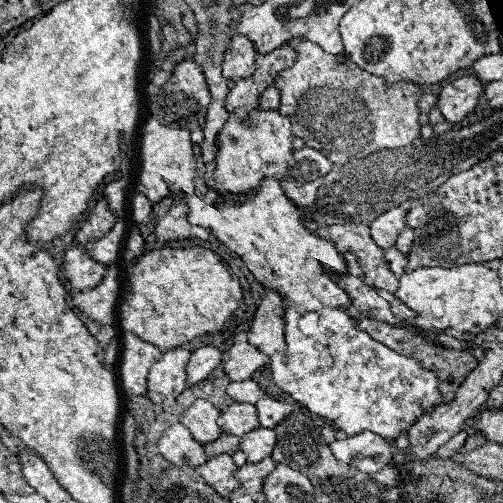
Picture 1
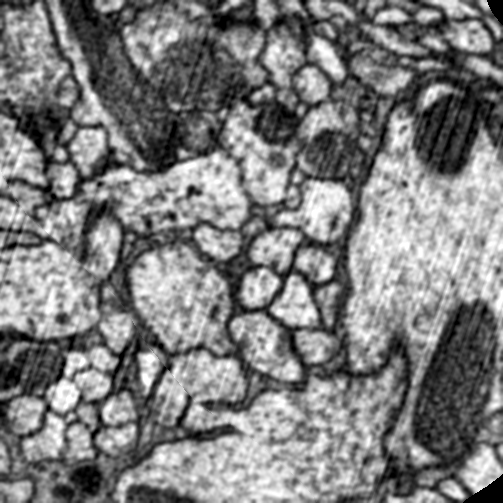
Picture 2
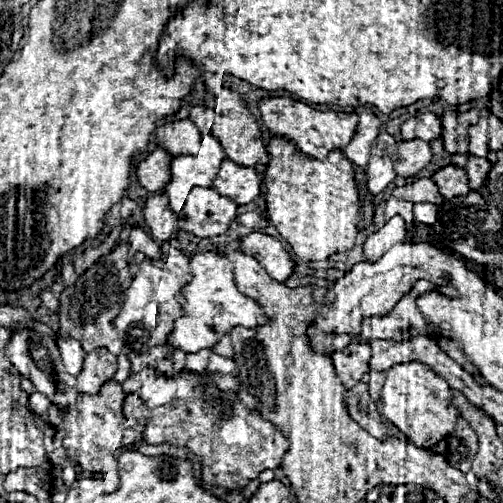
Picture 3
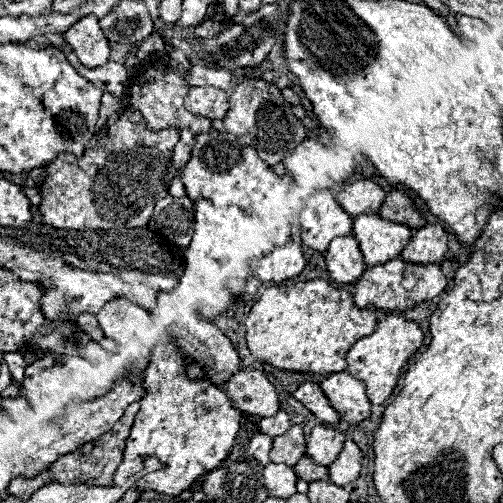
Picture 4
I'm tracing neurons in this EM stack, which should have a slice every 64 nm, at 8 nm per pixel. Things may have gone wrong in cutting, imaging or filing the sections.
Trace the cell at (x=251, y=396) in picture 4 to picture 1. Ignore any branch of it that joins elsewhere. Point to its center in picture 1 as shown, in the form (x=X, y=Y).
(x=245, y=358)

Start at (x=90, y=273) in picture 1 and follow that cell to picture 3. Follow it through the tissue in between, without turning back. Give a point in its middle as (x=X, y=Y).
(x=182, y=138)

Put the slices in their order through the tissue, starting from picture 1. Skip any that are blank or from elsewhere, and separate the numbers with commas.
1, 2, 4, 3

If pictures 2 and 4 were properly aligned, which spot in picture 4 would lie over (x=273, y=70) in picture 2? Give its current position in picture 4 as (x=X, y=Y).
(x=173, y=122)

